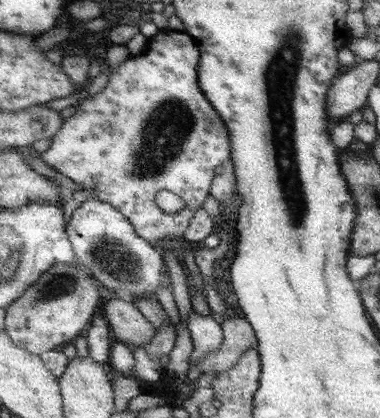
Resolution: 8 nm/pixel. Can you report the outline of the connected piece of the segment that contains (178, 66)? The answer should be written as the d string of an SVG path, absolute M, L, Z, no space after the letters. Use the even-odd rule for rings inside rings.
M172 29L157 31L149 38L144 51L139 56L128 56L118 67L111 69L108 83L101 92L92 95L90 98L87 97L77 104L77 111L73 113L73 116L63 121L62 128L50 139L51 144L48 149L39 153L39 158L41 158L43 164L47 164L49 168L53 168L61 176L65 176L65 178L69 178L69 180L81 186L83 191L91 190L95 192L99 201L111 204L115 211L122 212L126 216L139 238L143 238L153 244L161 244L163 238L174 238L177 240L181 238L182 234L187 230L189 221L193 218L195 209L199 209L202 203L205 203L207 195L210 194L210 185L211 181L214 180L213 172L215 172L215 166L224 164L230 158L229 131L226 130L226 125L222 122L222 119L218 117L217 111L213 109L210 102L207 102L201 87L197 83L197 64L199 60L200 51L198 43L189 34ZM160 190L172 192L175 196L181 198L185 203L185 207L175 214L164 214L161 212L155 205L155 194Z

